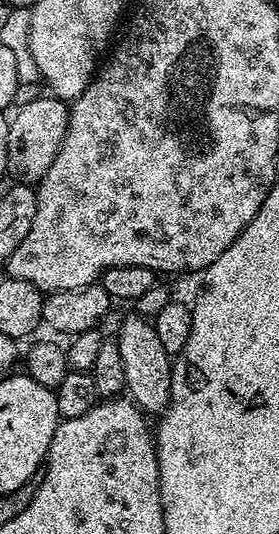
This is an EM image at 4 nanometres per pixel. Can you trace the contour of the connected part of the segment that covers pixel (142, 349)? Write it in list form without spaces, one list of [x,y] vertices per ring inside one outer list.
[[[131,312],[122,322],[116,333],[119,346],[119,358],[124,368],[124,390],[131,402],[138,405],[139,410],[150,416],[161,415],[170,400],[170,368],[172,356],[160,344],[160,336],[156,336],[156,328],[149,317]]]

